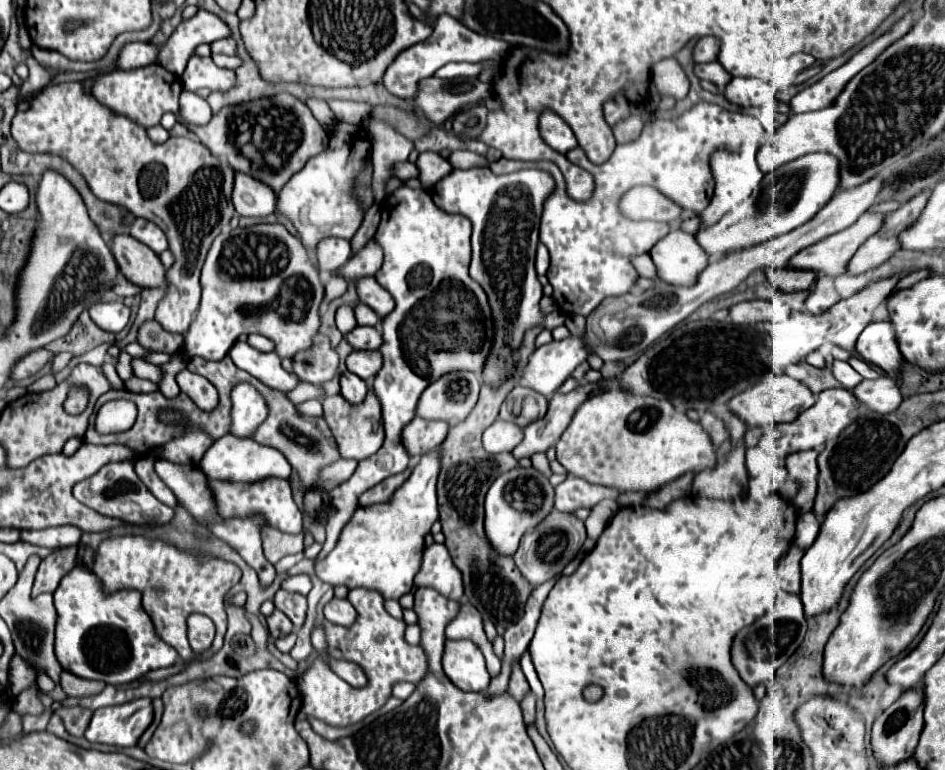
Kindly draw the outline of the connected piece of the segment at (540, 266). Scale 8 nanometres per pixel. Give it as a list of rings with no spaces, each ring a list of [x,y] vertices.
[[[539,244],[539,248],[536,251],[535,268],[537,274],[545,274],[547,268],[549,268],[549,252],[543,244]]]

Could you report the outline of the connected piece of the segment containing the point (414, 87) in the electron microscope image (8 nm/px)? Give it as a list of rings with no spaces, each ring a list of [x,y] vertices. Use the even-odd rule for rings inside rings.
[[[439,16],[437,26],[433,28],[433,34],[427,40],[401,52],[401,56],[397,56],[397,60],[387,68],[387,72],[383,76],[383,84],[393,96],[403,98],[403,100],[405,98],[413,100],[417,96],[419,82],[433,76],[441,66],[445,66],[449,62],[473,62],[475,64],[475,62],[483,62],[483,60],[491,58],[501,62],[510,49],[510,45],[505,41],[491,38],[491,36],[481,36],[481,34],[469,30],[459,20],[453,20],[451,16]]]

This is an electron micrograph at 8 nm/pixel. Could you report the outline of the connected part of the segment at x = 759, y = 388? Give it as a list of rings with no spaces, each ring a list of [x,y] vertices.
[[[769,374],[765,378],[765,382],[761,384],[755,384],[753,388],[737,394],[735,398],[731,398],[727,402],[727,408],[729,412],[733,412],[739,420],[743,420],[747,426],[751,428],[765,428],[769,424],[777,424],[777,422],[793,422],[803,410],[811,408],[815,404],[813,400],[813,394],[811,390],[803,384],[803,382],[797,382],[789,376],[775,376],[775,374]]]

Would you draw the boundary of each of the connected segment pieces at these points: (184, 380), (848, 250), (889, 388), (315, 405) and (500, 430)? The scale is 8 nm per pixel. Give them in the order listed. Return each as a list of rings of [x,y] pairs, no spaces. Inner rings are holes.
[[[181,370],[177,374],[177,384],[179,384],[181,392],[185,392],[203,410],[213,410],[219,402],[215,386],[199,374],[191,374],[189,370]]]
[[[865,212],[851,228],[845,228],[797,252],[787,266],[799,270],[813,270],[817,274],[823,272],[833,278],[843,276],[857,248],[865,242],[865,238],[871,236],[871,232],[877,232],[879,224],[881,224],[881,214]]]
[[[879,376],[877,380],[861,380],[853,388],[853,394],[859,402],[867,404],[873,412],[878,414],[897,410],[897,406],[903,400],[903,396],[899,392],[899,384],[885,376]]]
[[[309,400],[305,404],[299,404],[297,408],[301,408],[301,412],[309,414],[309,416],[317,416],[317,418],[323,418],[323,406],[319,400]]]
[[[495,420],[485,432],[483,432],[483,448],[489,454],[499,452],[511,452],[521,442],[521,428],[513,422]]]

